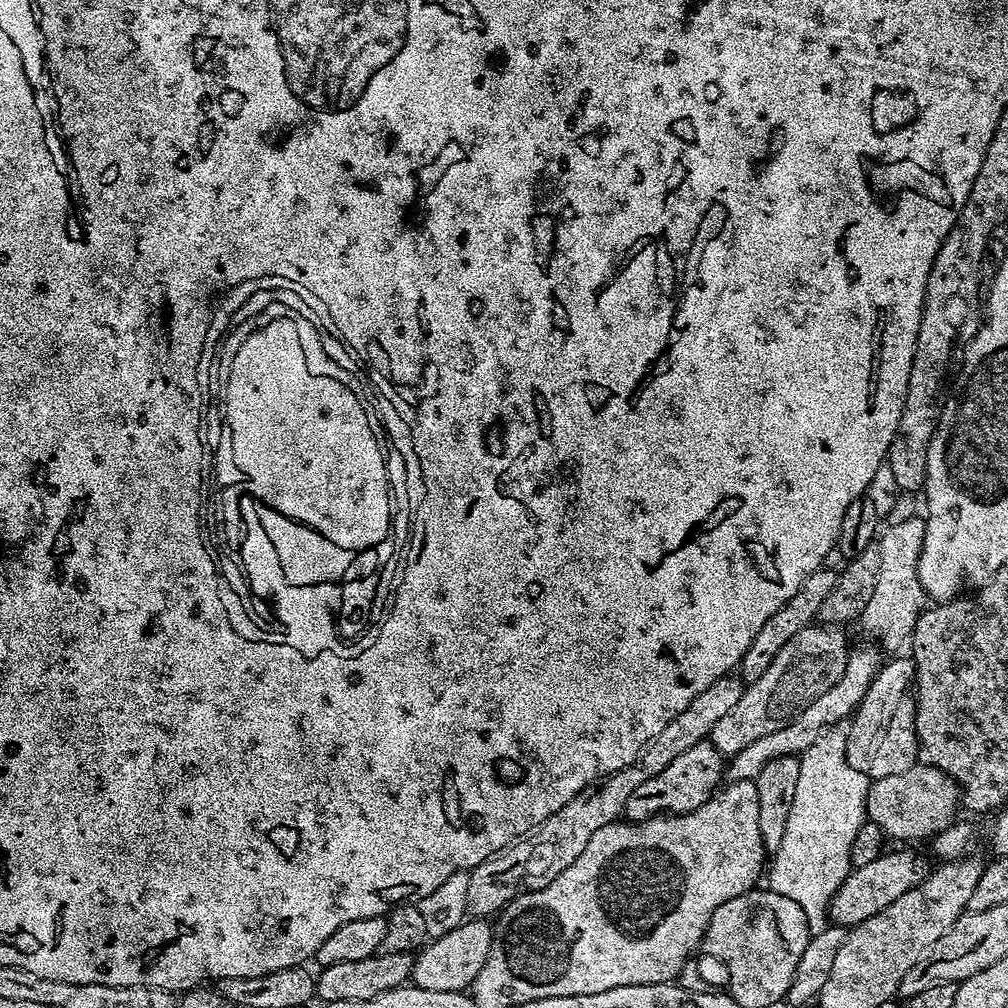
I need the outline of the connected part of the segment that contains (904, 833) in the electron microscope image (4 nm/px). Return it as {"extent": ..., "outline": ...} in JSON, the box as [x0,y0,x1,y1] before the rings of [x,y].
{"extent":[867,763,961,841],"outline":[[[917,763],[902,774],[871,781],[868,790],[867,819],[884,831],[885,837],[896,840],[931,841],[957,819],[956,807],[961,807],[960,785],[945,772],[929,764]]]}

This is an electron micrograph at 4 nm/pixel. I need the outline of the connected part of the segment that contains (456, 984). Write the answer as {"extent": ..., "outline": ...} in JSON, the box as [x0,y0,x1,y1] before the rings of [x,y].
{"extent":[411,918,494,992],"outline":[[[468,918],[450,934],[442,934],[415,953],[412,962],[411,983],[422,990],[464,992],[471,989],[478,978],[478,970],[486,966],[486,958],[492,949],[494,928],[487,919]]]}

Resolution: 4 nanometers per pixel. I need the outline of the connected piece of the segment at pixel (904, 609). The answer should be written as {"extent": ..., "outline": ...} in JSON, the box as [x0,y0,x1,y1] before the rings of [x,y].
{"extent":[858,515,925,649],"outline":[[[919,515],[903,523],[887,525],[879,533],[878,547],[882,562],[878,565],[878,583],[874,585],[874,595],[866,610],[862,610],[858,624],[873,636],[873,641],[881,640],[876,642],[885,649],[894,647],[896,640],[911,641],[916,619],[925,607],[924,587],[918,578],[918,558],[922,554],[923,541],[924,520]]]}

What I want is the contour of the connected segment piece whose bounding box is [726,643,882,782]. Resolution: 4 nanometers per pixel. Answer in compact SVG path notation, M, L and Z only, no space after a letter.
M871 643L868 644L860 644L857 648L856 645L849 647L846 670L842 670L842 678L838 678L838 682L830 686L830 690L826 690L822 698L810 702L810 706L806 706L806 710L802 710L802 714L796 719L782 726L782 730L774 730L774 734L765 734L764 737L757 738L755 742L750 742L750 746L746 746L739 754L731 757L726 764L727 779L732 782L755 781L758 774L762 774L762 766L766 766L766 762L774 762L774 758L783 756L800 756L810 746L814 746L816 739L830 726L847 721L862 702L866 690L870 690L870 682L874 682L882 663L881 649Z

